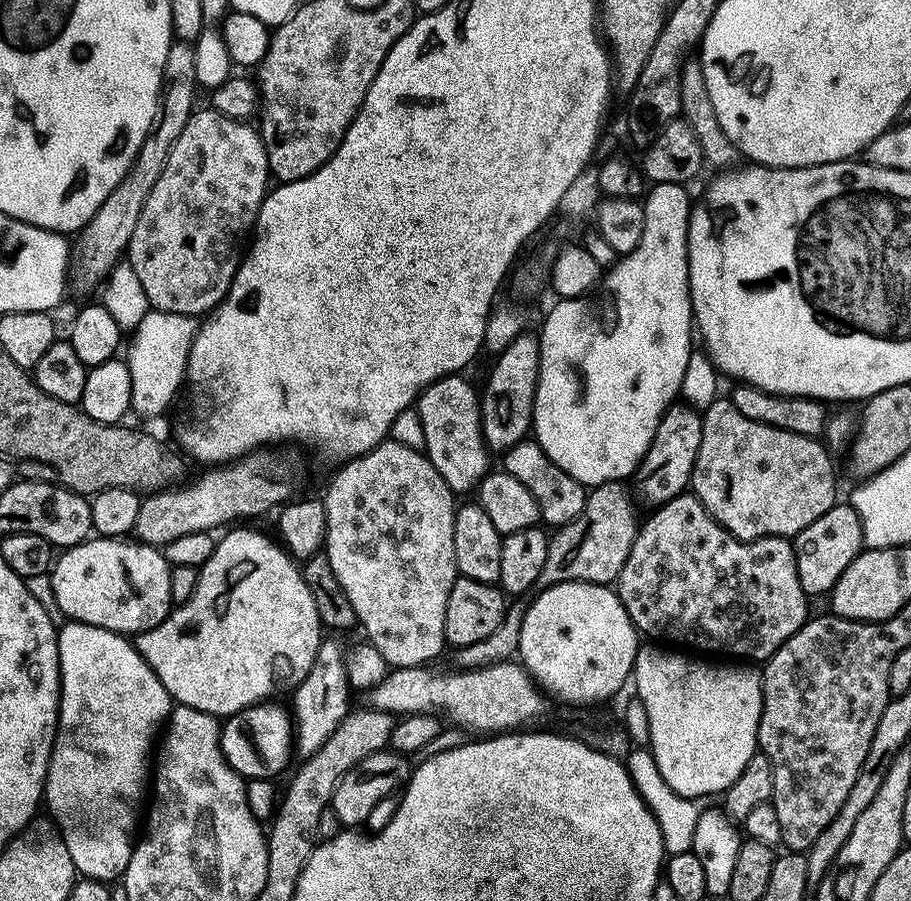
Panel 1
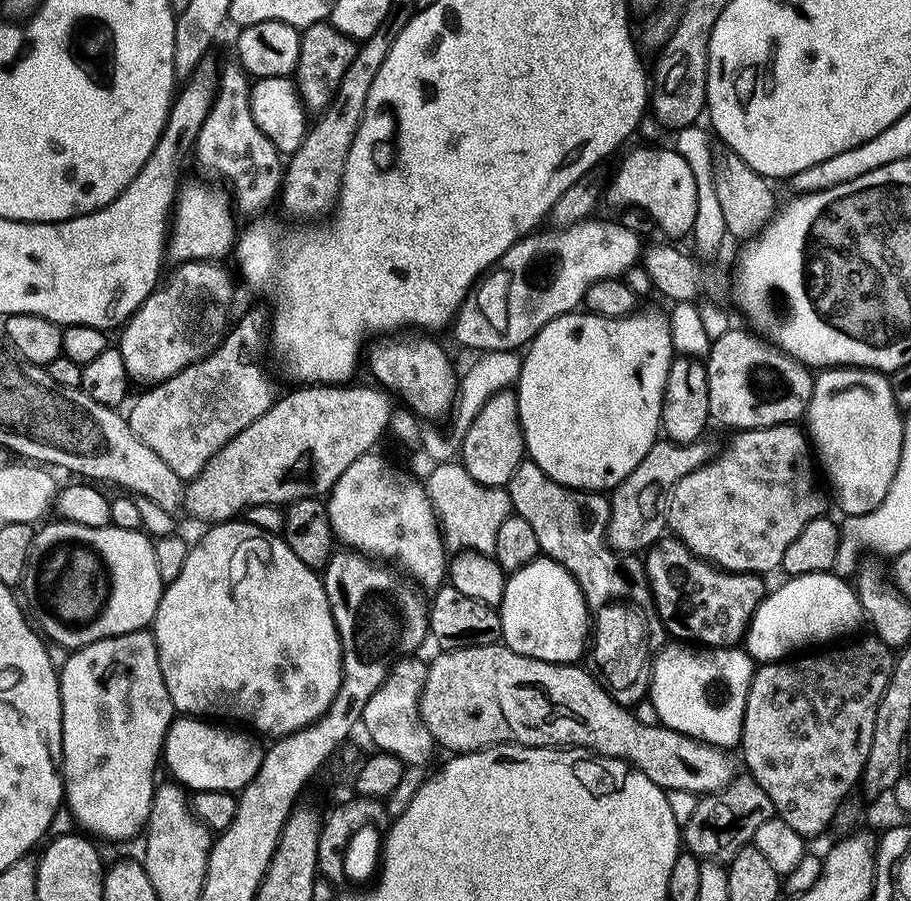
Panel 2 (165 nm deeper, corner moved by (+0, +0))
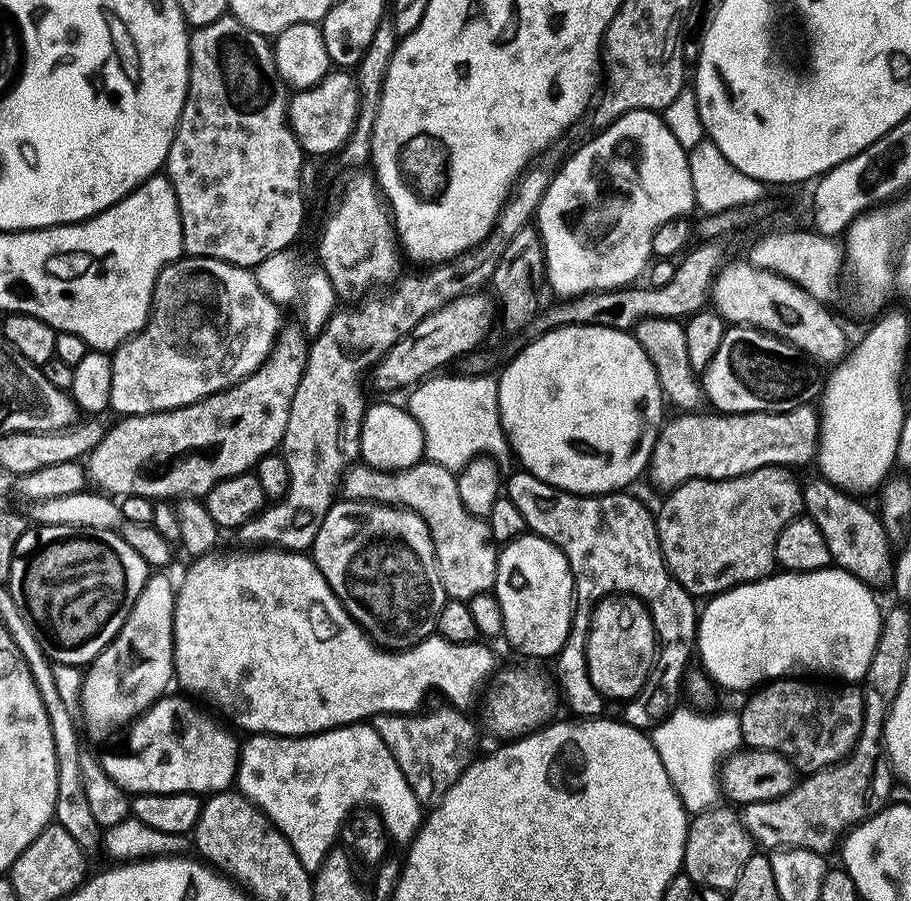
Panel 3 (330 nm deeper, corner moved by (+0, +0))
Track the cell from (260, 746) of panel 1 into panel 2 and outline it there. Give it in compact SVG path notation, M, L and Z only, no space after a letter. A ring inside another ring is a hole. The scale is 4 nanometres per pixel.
M187 714L173 719L168 734L164 737L163 763L168 763L168 768L172 771L171 779L193 793L239 793L241 788L245 788L251 782L254 774L258 774L260 765L264 762L265 749L259 748L250 737L243 736L240 732L231 732L228 728L215 728L212 724L215 723Z

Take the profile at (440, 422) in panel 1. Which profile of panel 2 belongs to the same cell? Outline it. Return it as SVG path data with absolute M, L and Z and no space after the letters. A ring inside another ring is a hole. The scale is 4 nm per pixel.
M396 334L385 344L380 344L372 353L369 351L366 356L366 364L368 360L368 368L372 371L372 376L379 387L389 390L397 397L401 396L403 403L407 405L411 411L415 412L417 417L424 416L440 416L444 411L451 409L458 399L458 376L456 380L456 372L452 369L452 360L444 353L444 348L436 340L423 340L420 334Z

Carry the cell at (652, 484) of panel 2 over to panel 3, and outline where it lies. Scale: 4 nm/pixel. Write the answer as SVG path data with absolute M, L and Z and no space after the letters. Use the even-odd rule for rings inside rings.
M803 404L789 412L737 412L735 414L711 414L707 416L704 410L694 411L688 410L683 414L676 416L667 421L661 427L660 433L656 436L656 445L652 448L652 458L648 461L646 469L647 479L652 479L652 484L656 488L661 488L661 493L667 494L673 488L680 484L686 483L687 480L729 480L730 478L738 478L750 474L759 468L774 468L777 466L793 466L792 464L808 464L810 465L817 459L817 448L820 445L820 413L812 404Z

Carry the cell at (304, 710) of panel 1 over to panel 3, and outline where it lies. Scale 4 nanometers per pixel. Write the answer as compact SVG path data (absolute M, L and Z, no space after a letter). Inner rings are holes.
M337 499L322 521L310 549L312 561L332 587L359 628L363 628L385 650L413 648L419 640L437 631L439 615L446 603L442 578L434 554L434 542L426 522L409 508L377 504L375 500Z

